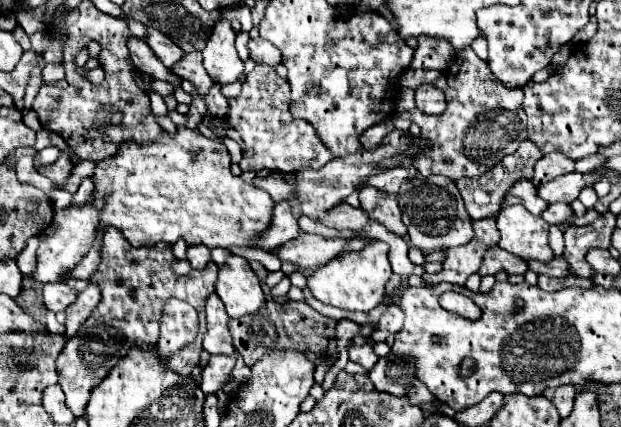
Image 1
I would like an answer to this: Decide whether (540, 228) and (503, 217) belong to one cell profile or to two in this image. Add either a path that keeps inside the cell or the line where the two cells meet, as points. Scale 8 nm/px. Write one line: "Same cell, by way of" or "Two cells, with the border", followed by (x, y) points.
Same cell, by way of (503, 219)

